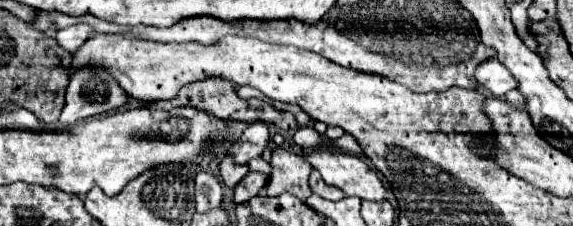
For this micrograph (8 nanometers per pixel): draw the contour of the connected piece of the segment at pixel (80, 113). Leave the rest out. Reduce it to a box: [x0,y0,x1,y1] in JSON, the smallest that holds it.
[59,67,127,127]

